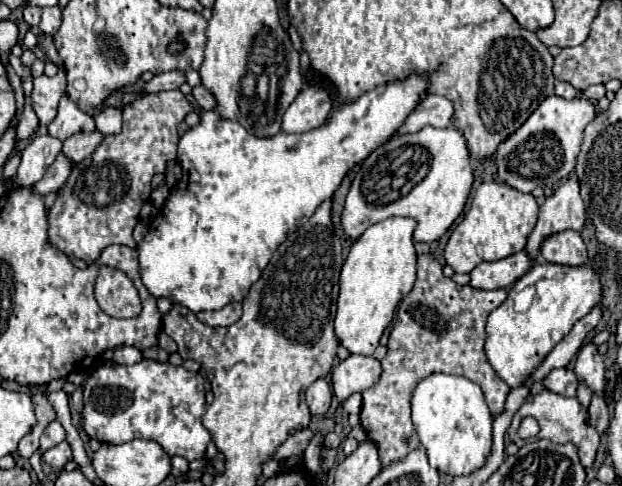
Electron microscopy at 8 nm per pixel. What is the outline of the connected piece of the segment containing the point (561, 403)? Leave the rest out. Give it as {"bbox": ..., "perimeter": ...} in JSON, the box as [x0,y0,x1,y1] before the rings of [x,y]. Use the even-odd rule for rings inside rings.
{"bbox":[507,389,599,467],"perimeter":[[[543,389],[539,395],[535,395],[531,401],[525,401],[523,407],[519,407],[519,411],[515,411],[513,419],[511,419],[511,425],[507,429],[509,433],[509,439],[517,445],[517,447],[523,447],[527,441],[531,439],[521,439],[517,435],[517,427],[519,427],[519,421],[525,417],[525,415],[531,415],[537,419],[539,423],[539,433],[537,433],[537,439],[549,439],[553,443],[567,443],[567,441],[573,441],[579,449],[579,459],[585,467],[591,467],[593,461],[595,461],[595,451],[599,447],[599,433],[595,431],[595,427],[591,427],[589,423],[585,423],[585,411],[583,407],[579,405],[577,399],[569,399],[569,397],[563,397],[563,395],[557,395],[557,393],[551,393],[547,389]]]}

